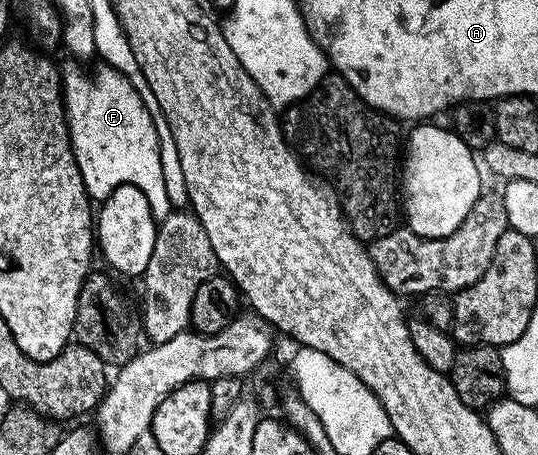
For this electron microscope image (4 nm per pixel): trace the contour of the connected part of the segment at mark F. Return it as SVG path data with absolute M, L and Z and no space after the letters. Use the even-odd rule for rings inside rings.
M105 64L99 67L91 78L78 70L70 70L65 71L62 80L70 147L74 149L86 190L91 199L103 200L121 185L135 185L148 198L154 217L167 218L172 207L168 192L164 192L164 168L160 164L155 115L127 75Z

